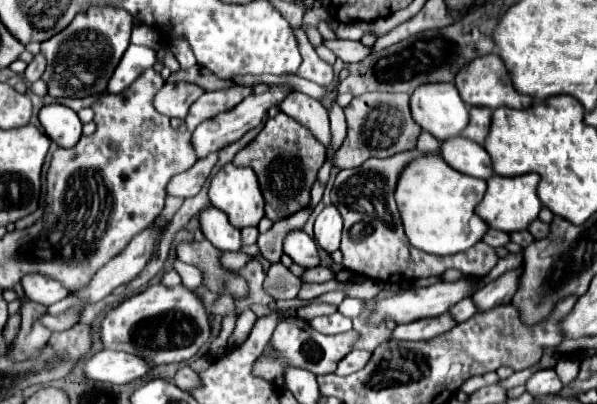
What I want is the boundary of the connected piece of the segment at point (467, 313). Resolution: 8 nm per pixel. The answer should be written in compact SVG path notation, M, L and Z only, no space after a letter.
M466 297L466 299L458 301L458 303L450 309L450 315L454 317L454 321L456 321L456 323L462 323L462 321L470 319L470 317L474 315L474 311L476 311L476 307L474 307L472 299L470 299L470 297Z

